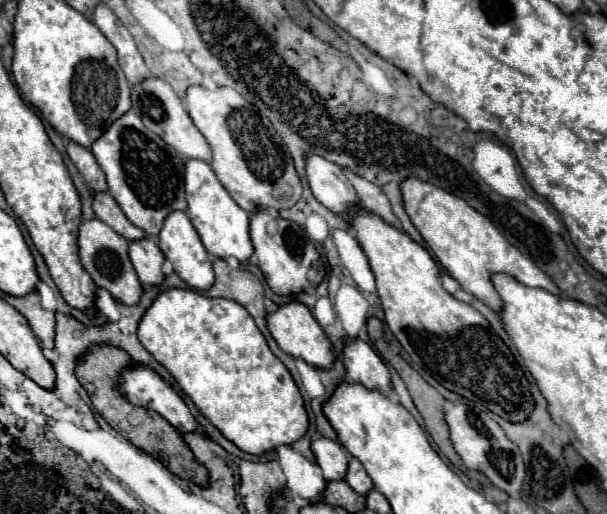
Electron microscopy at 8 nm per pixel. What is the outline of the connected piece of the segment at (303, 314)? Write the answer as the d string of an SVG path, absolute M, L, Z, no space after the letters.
M292 301L284 307L278 307L278 311L268 313L268 329L272 333L272 337L276 339L276 343L280 345L280 349L294 357L294 359L302 359L312 367L320 367L320 369L330 369L336 361L336 353L332 349L330 339L326 337L326 333L322 331L322 327L318 325L318 321L314 319L314 315L310 313L310 309L298 301Z

